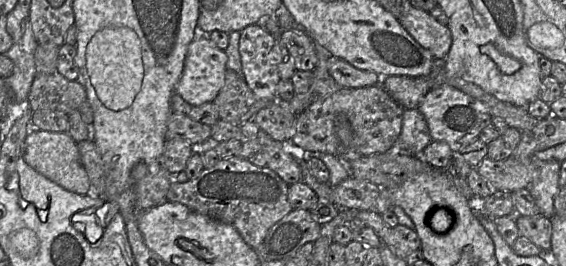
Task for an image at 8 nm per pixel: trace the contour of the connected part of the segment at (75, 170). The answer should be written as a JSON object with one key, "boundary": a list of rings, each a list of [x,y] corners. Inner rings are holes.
{"boundary":[[[31,132],[25,139],[24,159],[34,170],[67,191],[85,195],[90,190],[91,183],[80,160],[78,143],[66,132]]]}

